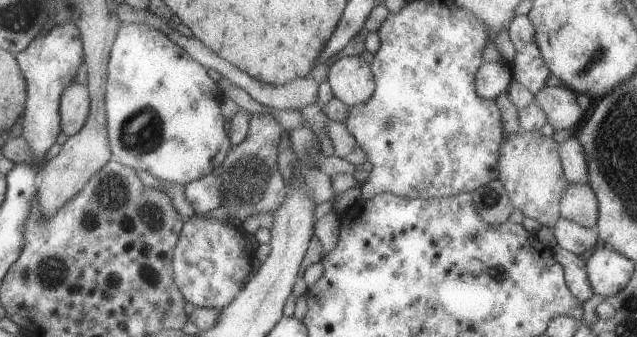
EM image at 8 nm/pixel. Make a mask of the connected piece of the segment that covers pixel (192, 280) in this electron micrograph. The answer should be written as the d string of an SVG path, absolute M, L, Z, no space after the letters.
M194 214L184 219L179 239L173 248L172 268L173 281L181 292L184 301L189 301L195 308L223 309L243 289L251 272L251 261L254 258L253 248L245 247L244 231L236 225L229 225L215 218L203 218Z

